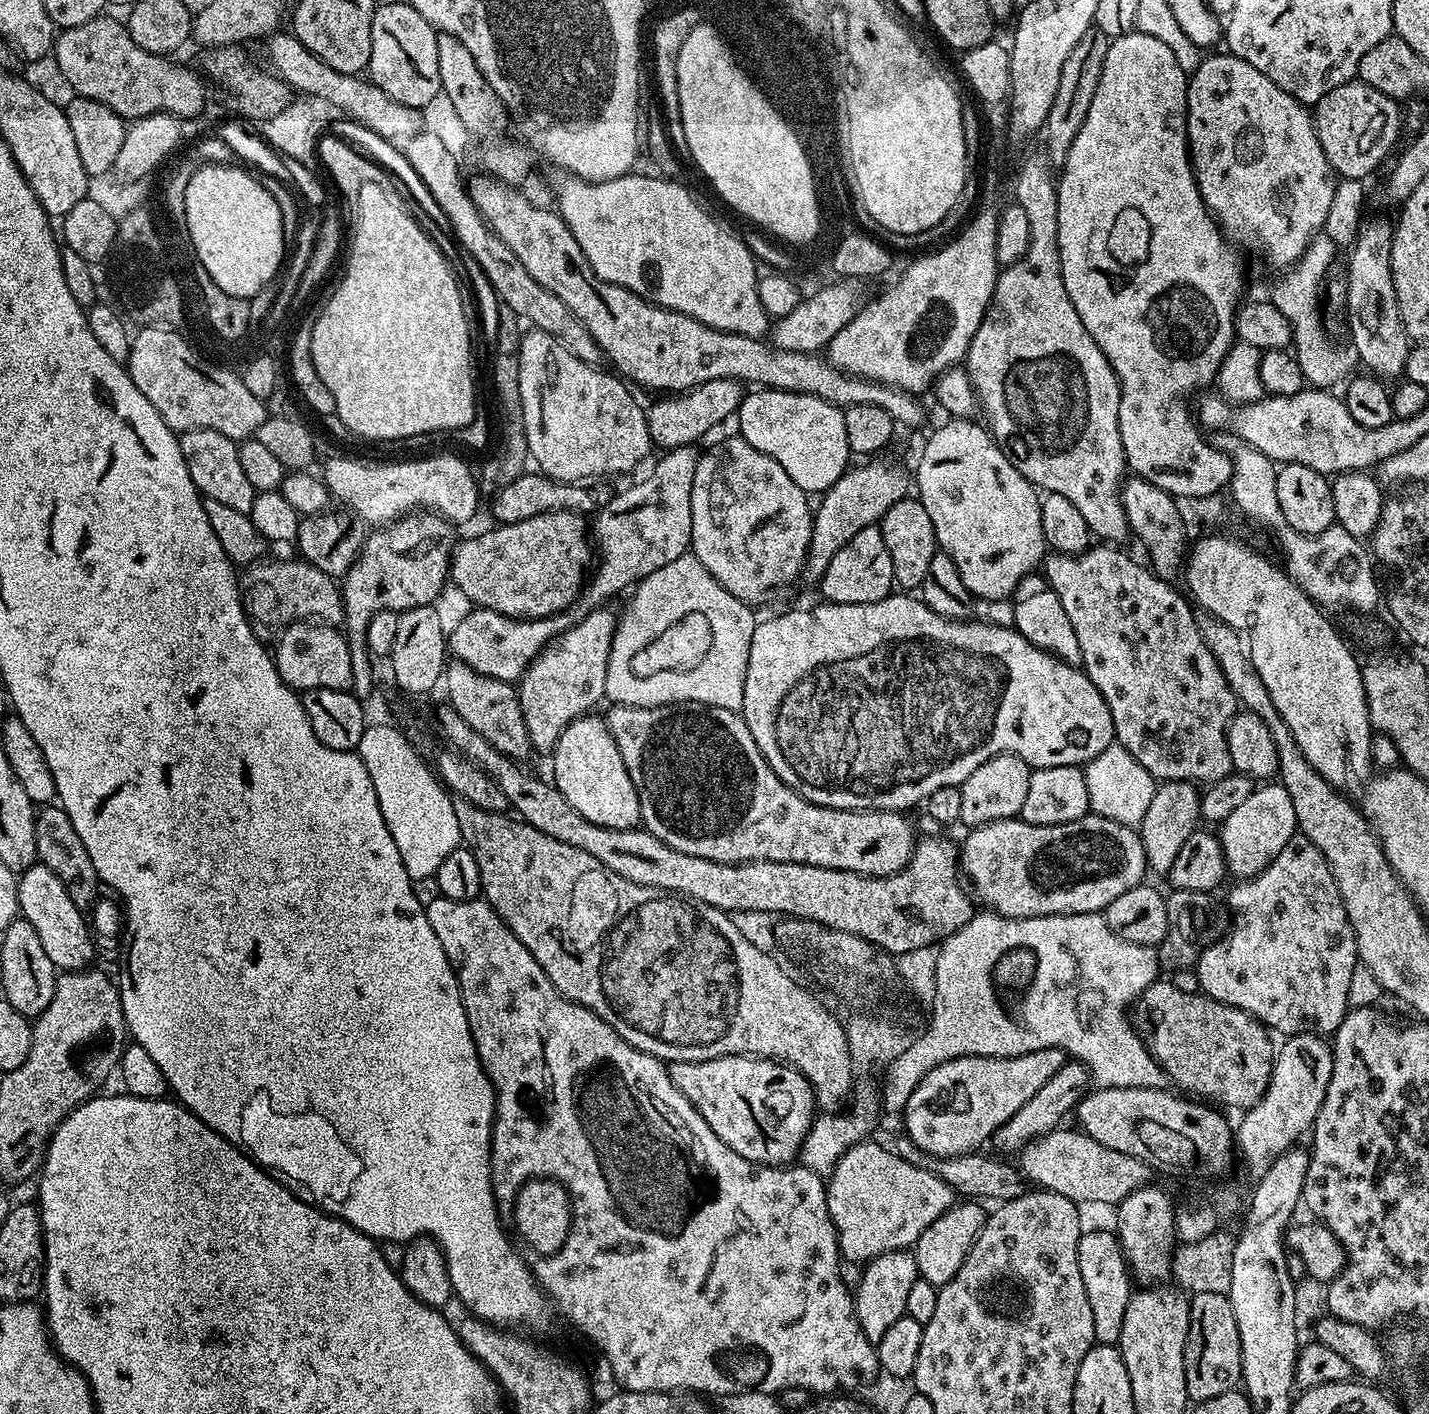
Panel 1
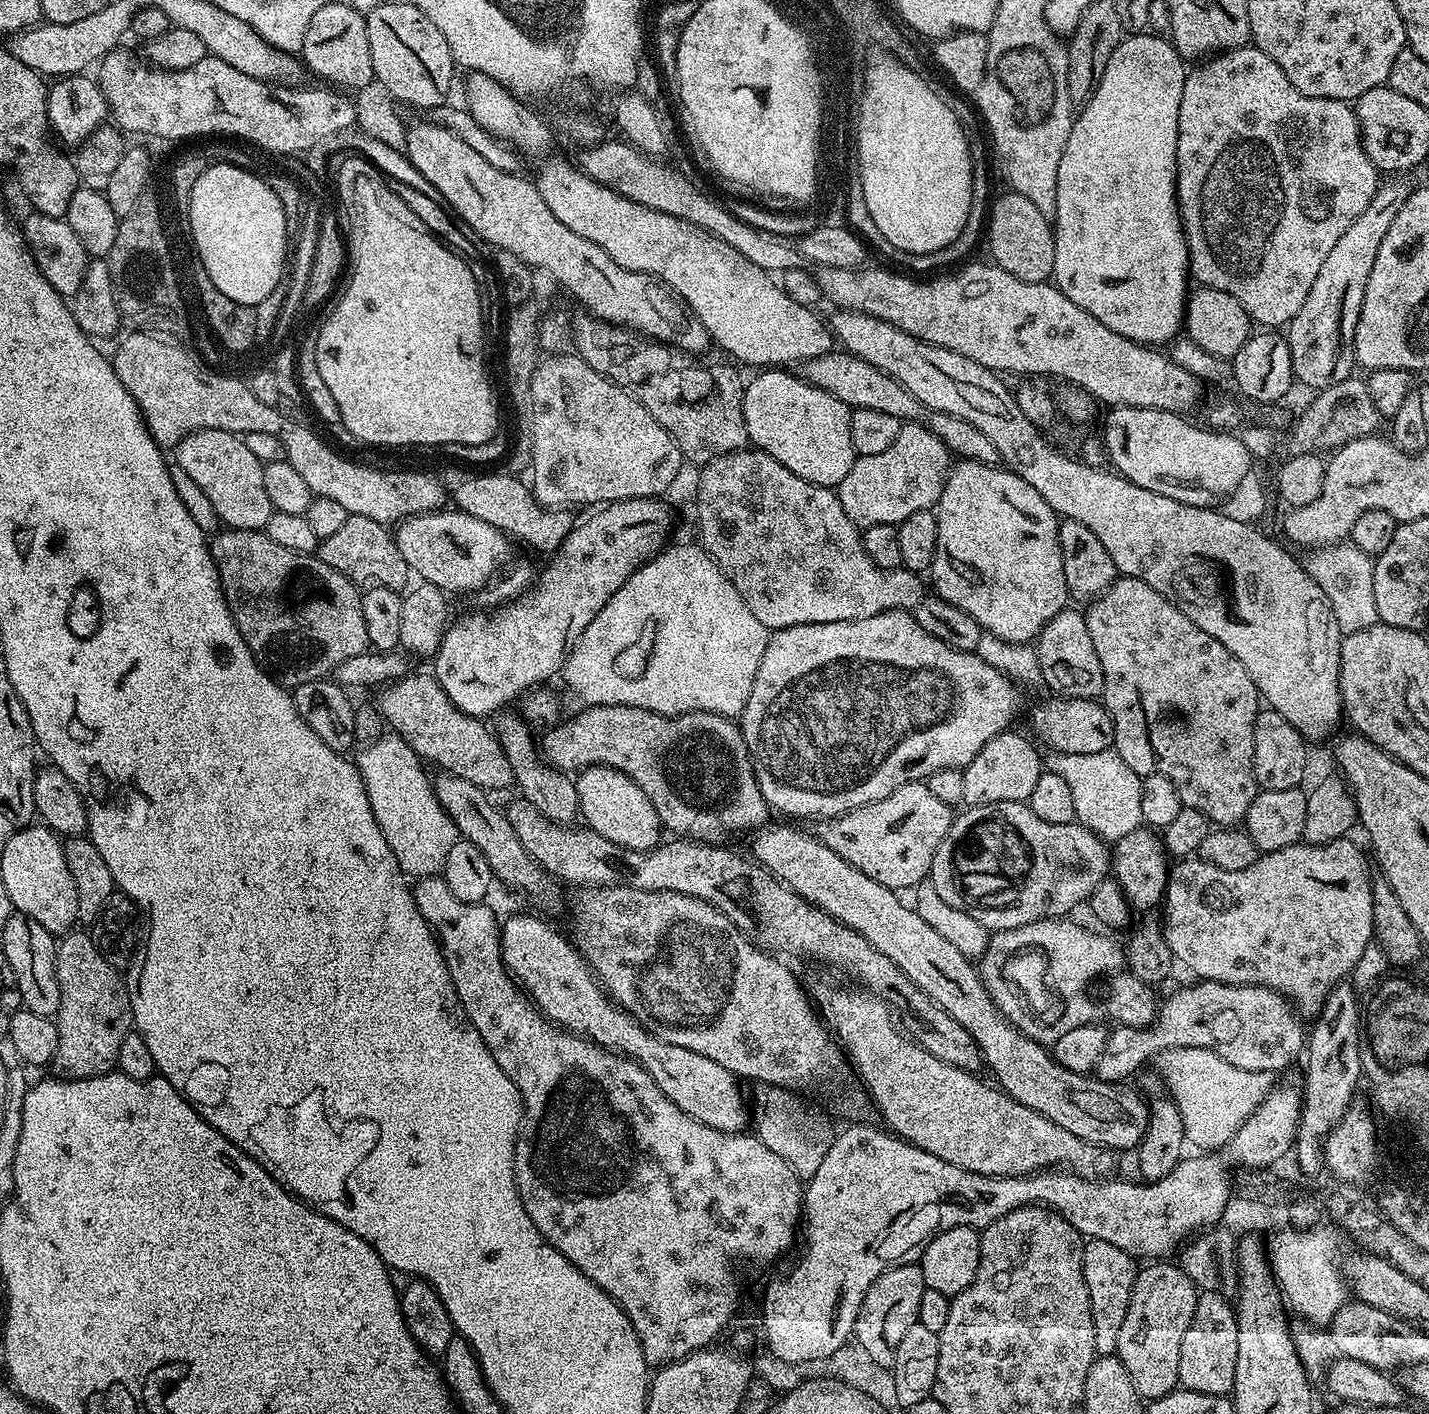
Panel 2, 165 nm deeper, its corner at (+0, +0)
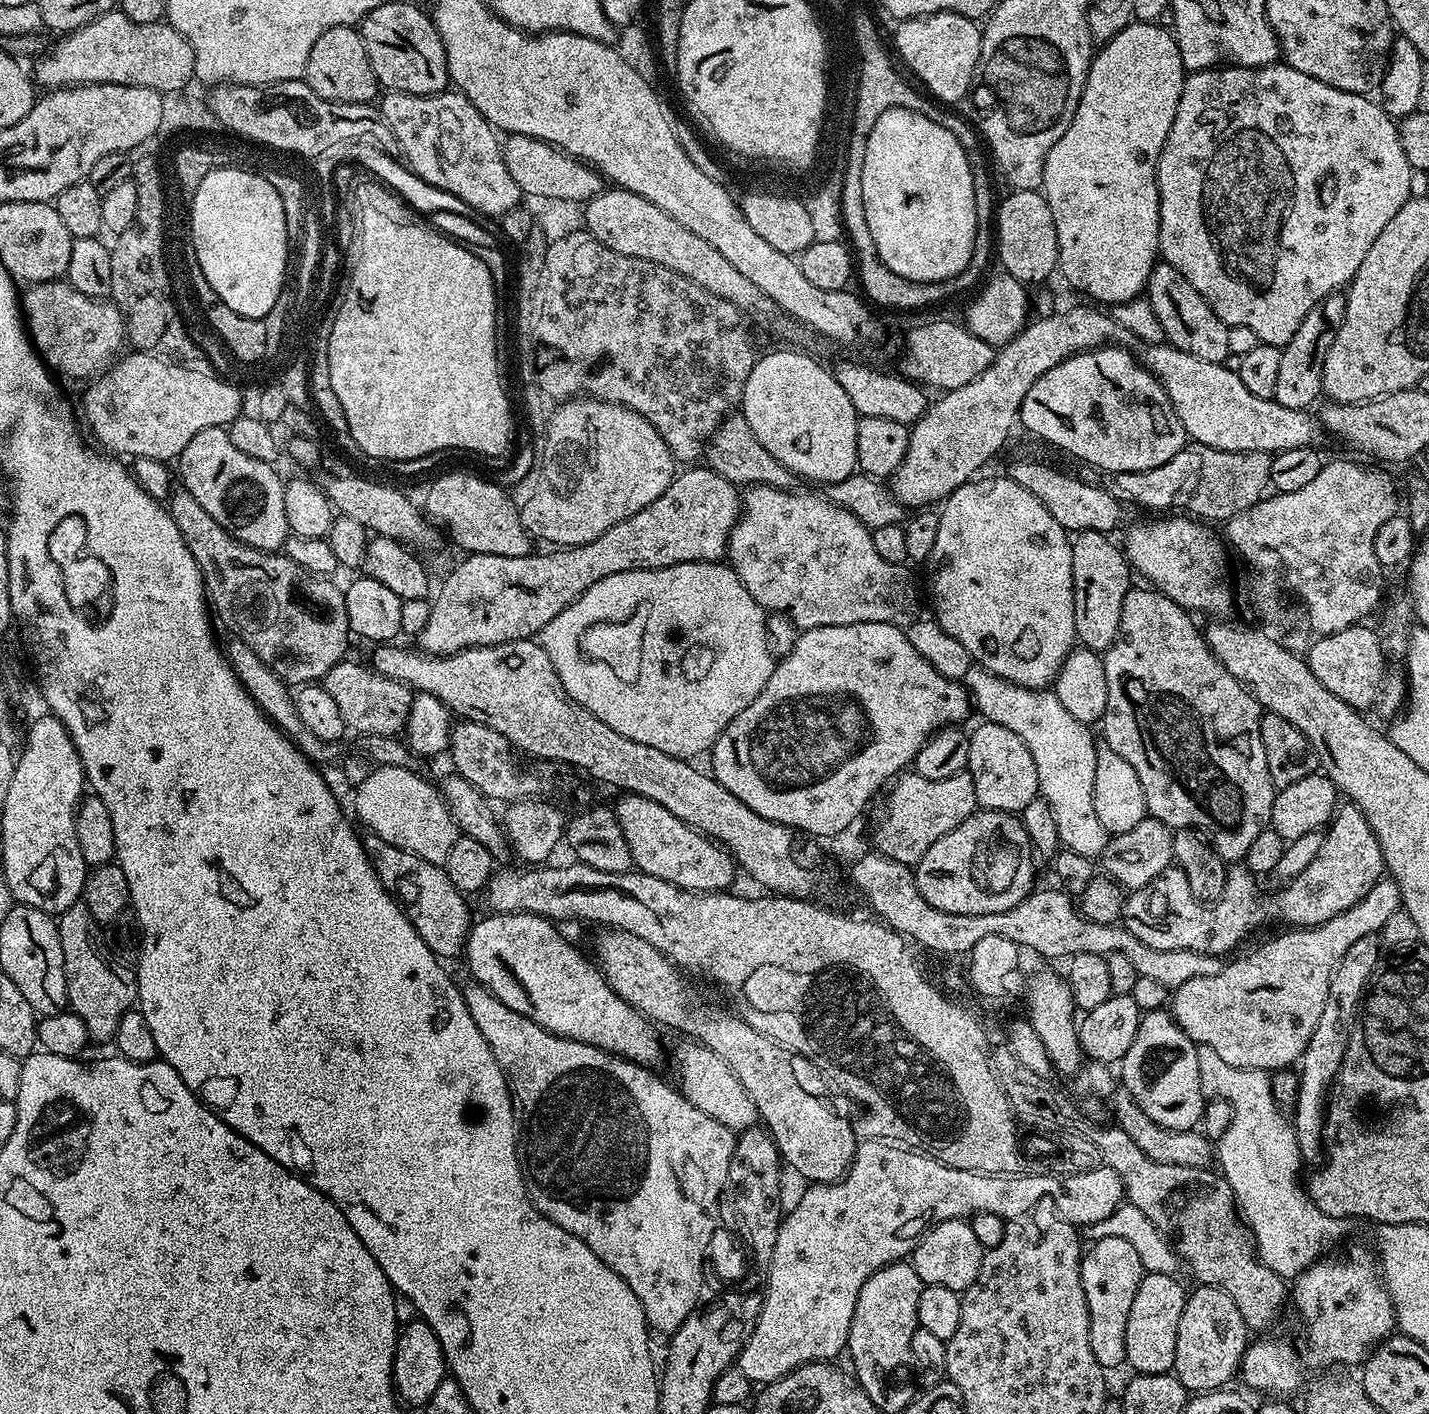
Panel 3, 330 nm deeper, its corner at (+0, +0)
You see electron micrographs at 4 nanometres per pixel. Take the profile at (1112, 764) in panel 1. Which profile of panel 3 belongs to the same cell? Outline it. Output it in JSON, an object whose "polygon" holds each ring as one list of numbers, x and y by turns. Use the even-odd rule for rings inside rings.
{"polygon":[[973,663,972,668,966,670,962,683,968,690,975,711,977,708,984,715,981,717,987,723,1006,726,1006,730,1018,734,1018,738,1022,738,1022,742,1026,742,1026,750,1030,750,1030,758,1034,758,1034,766,1038,770,1039,795,1050,806,1050,810,1054,810,1054,822,1058,822,1058,838,1061,845,1067,851,1079,856,1099,857,1108,845,1110,833,1099,822,1092,801,1096,760,1093,729,1089,725,1078,722,1078,718,1073,718,1066,711,1066,706,1062,706,1062,702,1058,702,1055,691,1011,684,1008,680,998,678,998,674,986,670,978,663]]}

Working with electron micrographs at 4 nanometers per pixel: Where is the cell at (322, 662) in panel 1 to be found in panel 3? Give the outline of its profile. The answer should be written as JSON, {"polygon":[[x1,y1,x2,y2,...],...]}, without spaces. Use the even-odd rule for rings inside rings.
{"polygon":[[700,466,685,467,673,479,671,486,658,498,654,498,654,502,650,502,650,506,626,518,626,522,610,526,606,534,589,544,577,548,544,550,548,552,537,551,526,556,477,552,465,555,465,560,440,584,440,593,432,604,430,622,426,622,418,637,419,651,427,652,429,656,453,656,463,648,530,640,539,637,540,631,554,618,558,618,558,614,562,614,566,606,570,606,586,590,590,590,594,582,602,582,602,578,610,578,626,570,669,568,695,560,723,561,728,551,728,535,732,533,732,528,740,517,742,496,737,485,722,478,722,474,718,474,713,468,696,467]]}

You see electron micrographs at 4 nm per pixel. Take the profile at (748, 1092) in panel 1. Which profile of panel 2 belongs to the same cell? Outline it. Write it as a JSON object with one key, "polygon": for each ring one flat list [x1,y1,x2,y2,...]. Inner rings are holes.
{"polygon":[[536,915,536,916,512,916,509,918,508,921,506,919,503,921,502,927,500,929,500,957,502,957,502,959,504,960,504,966,505,966,505,968,508,969,508,975,513,977,515,979,516,983,519,984,520,987,523,988,524,991,528,993,529,1000,531,1000,532,1003,535,1004,536,1007,540,1009,540,1012,543,1014,543,1016,545,1016,547,1019,551,1020,553,1024,561,1027,567,1031,574,1032,574,1033,576,1033,577,1036,583,1036,589,1040,591,1040,592,1043,599,1044,601,1048,607,1048,609,1052,619,1052,619,1053,627,1056,629,1060,634,1060,634,1061,636,1061,637,1064,641,1064,641,1066,643,1066,643,1068,646,1070,646,1074,650,1074,650,1078,654,1078,654,1082,658,1086,658,1090,662,1090,662,1094,666,1094,666,1098,670,1098,670,1102,674,1102,674,1106,678,1106,678,1110,682,1110,690,1118,694,1118,698,1122,702,1122,703,1124,705,1124,706,1126,710,1126,714,1130,722,1130,723,1132,744,1132,745,1129,747,1129,750,1124,750,1108,749,1108,749,1105,746,1103,746,1096,745,1096,745,1104,744,1104,744,1096,742,1093,740,1093,741,1081,738,1079,738,1077,736,1077,736,1075,734,1075,733,1072,731,1072,730,1070,726,1070,726,1066,718,1066,718,1062,714,1062,713,1060,711,1060,711,1058,702,1058,702,1054,694,1054,694,1050,685,1050,683,1048,683,1046,670,1046,670,1042,662,1042,662,1038,658,1038,654,1034,650,1034,648,1031,646,1031,643,1028,643,1026,641,1026,640,1023,638,1023,638,1021,633,1020,632,1017,629,1016,628,1013,625,1012,620,1007,620,1005,615,1004,615,1002,612,1001,611,996,609,996,608,993,604,991,603,987,601,987,601,985,599,983,597,983,597,981,594,979,593,973,590,971,584,957,581,956,579,951,577,951,577,949,574,947,573,941,571,939,569,939,569,937,567,935,565,935,565,933,564,933,564,936,565,936,564,937,562,933,555,932,555,930,552,929,551,926,548,925,546,921,539,920,539,918,540,919,544,919,544,918,541,918,539,915]]}

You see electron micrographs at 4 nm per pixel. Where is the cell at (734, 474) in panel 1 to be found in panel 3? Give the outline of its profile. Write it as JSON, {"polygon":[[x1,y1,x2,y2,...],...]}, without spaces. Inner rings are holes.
{"polygon":[[765,484,745,487,740,517,728,535,727,563,760,607,769,613,788,612,800,630,862,622,886,622,907,630,913,622,921,619,915,578,907,572,904,564,891,564,878,558,870,529,854,518,852,512,839,508,823,495,796,491]]}

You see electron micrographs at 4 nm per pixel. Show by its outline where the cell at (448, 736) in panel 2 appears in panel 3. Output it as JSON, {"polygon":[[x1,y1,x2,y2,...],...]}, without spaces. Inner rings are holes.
{"polygon":[[351,658,337,660,334,667,325,674,322,681,326,694,330,694,330,698,334,698,334,703,338,705,338,710,342,714,345,725,351,731,353,728,354,731,361,732,361,737,395,736,403,733,408,723,408,711,412,705,412,697,414,695,413,689,402,682,386,678,382,673,376,671,375,668,367,663,364,664,359,664,358,661,351,660]]}

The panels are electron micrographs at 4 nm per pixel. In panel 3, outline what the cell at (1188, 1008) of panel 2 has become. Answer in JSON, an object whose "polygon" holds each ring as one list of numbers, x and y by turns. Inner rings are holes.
{"polygon":[[1382,878,1372,889,1366,894,1364,900,1359,900,1354,906,1350,906,1350,910,1346,910,1342,914,1338,914,1334,918,1330,918,1330,922,1325,924,1317,924,1315,928,1302,928,1299,926,1293,927,1291,930,1284,930,1281,936,1276,936,1273,940,1265,942,1261,948,1253,950,1249,956,1237,955,1236,961,1233,964,1225,963,1221,967,1218,974,1210,974,1209,976,1199,976,1198,978,1192,978,1190,982,1186,982,1182,986,1178,986,1171,993,1172,1005,1170,1005,1170,1011,1172,1017,1176,1019,1176,1025,1187,1034,1191,1040,1198,1046,1210,1046,1210,1050,1214,1050,1223,1060,1230,1062,1230,1066,1238,1066,1239,1068,1257,1068,1263,1072,1272,1074,1277,1070,1288,1070,1293,1067,1301,1059,1304,1051,1307,1048,1307,1044,1310,1042,1311,1035,1314,1033,1314,1028,1318,1023,1318,1018,1322,1015,1322,1010,1325,1009,1327,990,1330,987,1331,972,1334,970,1334,966,1337,966,1338,960,1342,958,1342,954,1346,953,1346,950,1350,946,1354,945,1358,939,1362,939,1364,936,1371,936,1379,933,1382,926,1386,926,1386,918,1390,918,1390,914,1401,911,1402,905,1400,903,1400,891,1398,886,1391,878]]}

